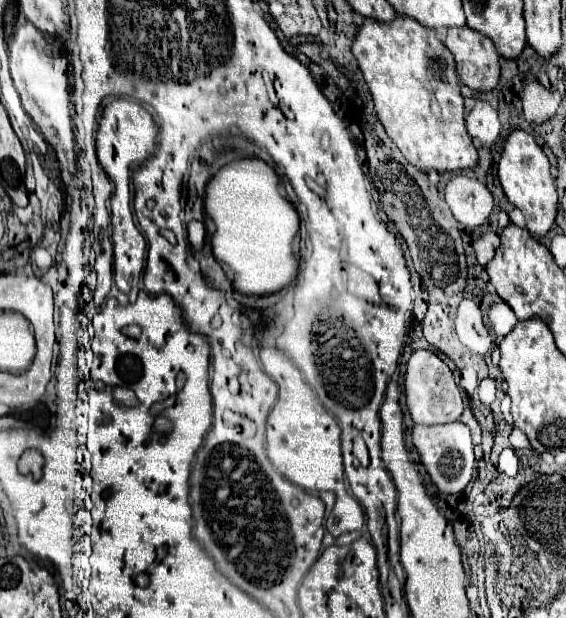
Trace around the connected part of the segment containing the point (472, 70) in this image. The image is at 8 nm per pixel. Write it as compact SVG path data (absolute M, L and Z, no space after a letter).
M452 27L444 45L456 61L458 77L474 91L492 91L500 79L500 55L494 43L470 27Z

